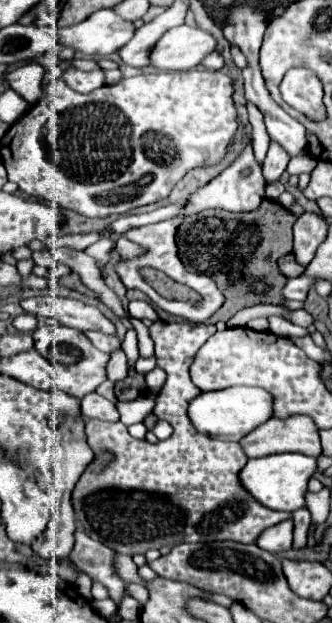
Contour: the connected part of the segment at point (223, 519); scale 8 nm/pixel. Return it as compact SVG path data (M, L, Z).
M155 321L151 327L151 337L155 341L155 355L157 355L157 365L167 371L167 383L157 395L157 405L153 413L173 425L173 435L165 441L149 443L149 441L139 441L133 439L127 433L127 427L123 423L109 423L109 421L99 421L99 419L89 419L85 433L87 433L87 443L91 449L101 449L103 453L111 453L113 461L105 465L99 471L85 469L79 481L75 483L73 489L73 509L79 527L95 539L113 549L119 555L129 555L133 557L135 553L145 553L147 549L161 549L161 547L175 547L179 543L211 543L211 541L239 541L239 543L255 543L261 531L267 527L273 527L281 521L291 519L291 513L285 511L273 511L261 505L257 499L251 497L241 485L239 471L245 467L249 461L247 455L243 453L243 447L239 443L231 441L219 441L215 437L199 433L189 415L187 407L193 397L201 393L201 389L191 381L189 367L195 359L195 353L201 349L201 345L217 331L215 325L191 325L191 323L163 323Z

